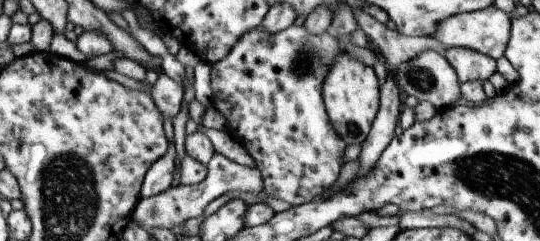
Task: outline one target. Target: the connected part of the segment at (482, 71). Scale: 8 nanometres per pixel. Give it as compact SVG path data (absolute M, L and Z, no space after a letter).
M445 48L442 55L456 73L459 84L473 80L483 82L496 72L492 58L468 48Z

